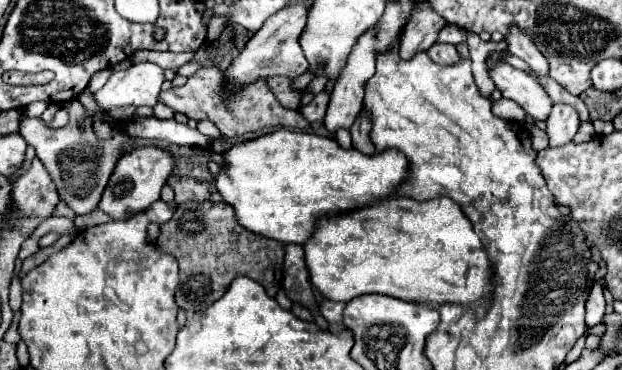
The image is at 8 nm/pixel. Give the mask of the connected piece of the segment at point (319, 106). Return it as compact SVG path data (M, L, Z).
M321 92L313 98L311 104L307 106L301 106L301 114L307 122L317 122L317 120L323 120L325 116L325 108L327 108L327 102L329 102L329 94L327 92Z

